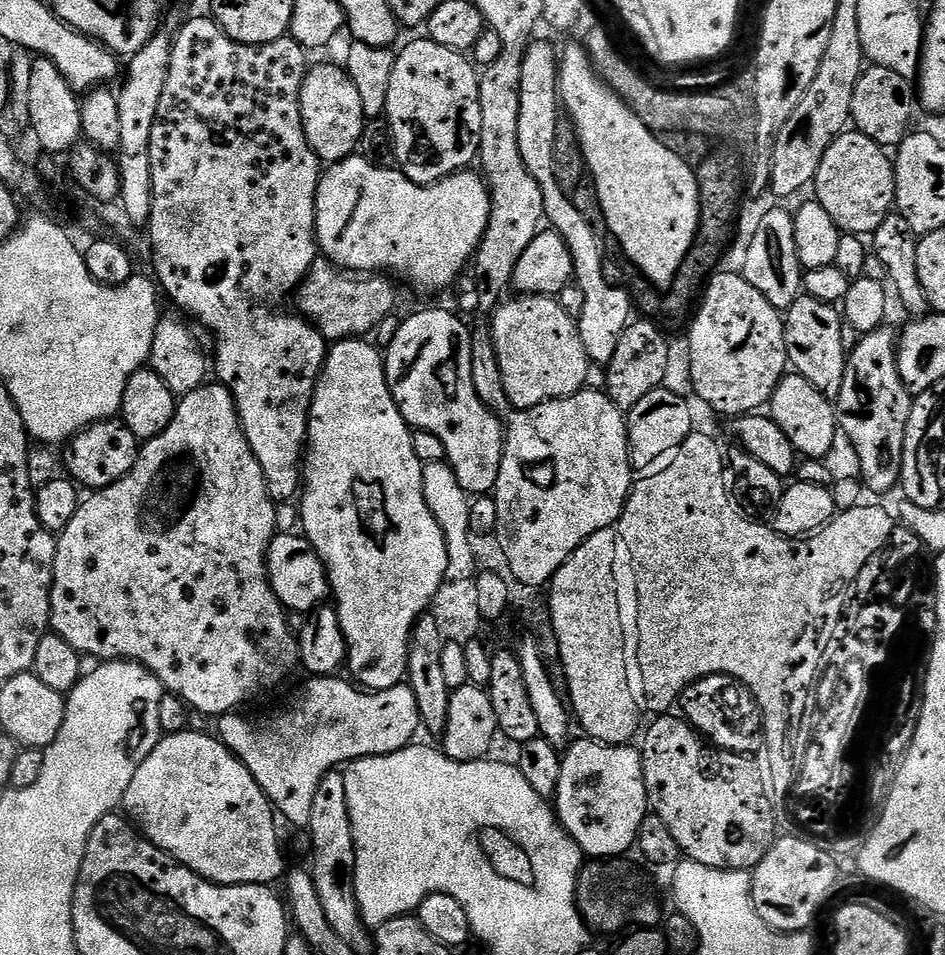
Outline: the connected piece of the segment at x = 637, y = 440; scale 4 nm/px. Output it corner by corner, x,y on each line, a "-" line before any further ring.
661,386
650,390
638,406
627,409
626,419
628,421
628,456
632,460
633,473
640,476
658,474
661,470
666,470
666,465
678,455
678,446
686,442
686,438
694,431
692,424
692,408
676,392
671,392
668,386

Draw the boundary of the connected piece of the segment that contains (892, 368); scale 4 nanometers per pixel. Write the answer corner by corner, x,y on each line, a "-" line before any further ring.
881,326
859,337
856,349
848,352
842,390
834,402
838,428
849,435
861,463
863,487
870,493
888,492
900,482
904,461
906,426
912,413
913,393
902,382
896,365
895,331

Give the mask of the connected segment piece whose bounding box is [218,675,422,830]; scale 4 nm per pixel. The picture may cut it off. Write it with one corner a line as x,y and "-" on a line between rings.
331,675
309,679
309,684
289,702
288,708
274,713
273,716
251,720
248,716
240,716
244,714
229,714
218,720
220,743
225,744
244,763
246,770
250,770
254,782
258,782
273,809
300,830
307,829
311,800
317,793
318,784
326,778
328,772
353,760
363,760
366,756
389,756
392,752
407,748
417,739
416,731
419,733
422,728
418,698
414,698
414,690
407,683
394,686
390,690
369,692
361,690
347,679
336,679
340,678

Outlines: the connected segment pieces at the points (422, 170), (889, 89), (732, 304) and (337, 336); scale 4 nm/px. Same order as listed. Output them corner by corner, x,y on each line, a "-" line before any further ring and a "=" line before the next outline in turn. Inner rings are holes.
431,38
412,40
396,52
390,91
386,94
386,117
392,133
395,163
404,177
415,184
436,184
442,178
465,171
480,155
482,138
482,80
476,77
477,65
465,53
455,52
=
868,66
860,73
858,86
854,86
854,98
850,102
851,123
855,131
866,134
866,138
881,148
892,150
910,134
912,111
917,108
918,92
913,81
902,78
902,74
894,74
894,70
=
717,271
709,279
703,289
702,299
691,317
692,329
688,332
688,376
702,403
709,404
716,412
725,412
728,418
735,418
759,413
771,400
775,388
789,371
790,365
781,313
773,304
766,302
762,294
758,294
758,290
754,290
754,286
750,286
743,275
736,273
735,276
732,272
724,271
=
318,258
294,293
295,311
309,324
315,324
329,342
364,338
391,314
396,304
395,286
387,275
349,274
330,261

